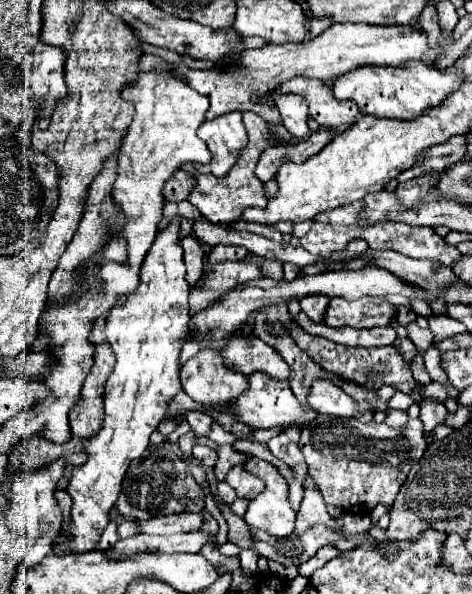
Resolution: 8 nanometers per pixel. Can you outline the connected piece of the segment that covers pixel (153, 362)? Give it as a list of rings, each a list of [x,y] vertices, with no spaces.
[[[179,219],[157,233],[143,265],[141,285],[133,295],[117,301],[105,325],[105,341],[117,357],[115,371],[103,391],[105,417],[99,435],[87,443],[87,461],[73,469],[65,491],[71,495],[69,537],[59,535],[55,545],[65,545],[69,553],[89,553],[97,549],[99,537],[109,523],[109,513],[121,493],[121,481],[129,463],[139,457],[151,433],[167,415],[167,405],[181,391],[179,353],[189,321],[189,285],[185,281],[183,249],[179,247]]]

